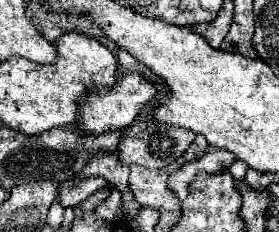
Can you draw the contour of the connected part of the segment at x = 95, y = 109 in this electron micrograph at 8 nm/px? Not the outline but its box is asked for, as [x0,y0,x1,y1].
[81,73,157,133]

